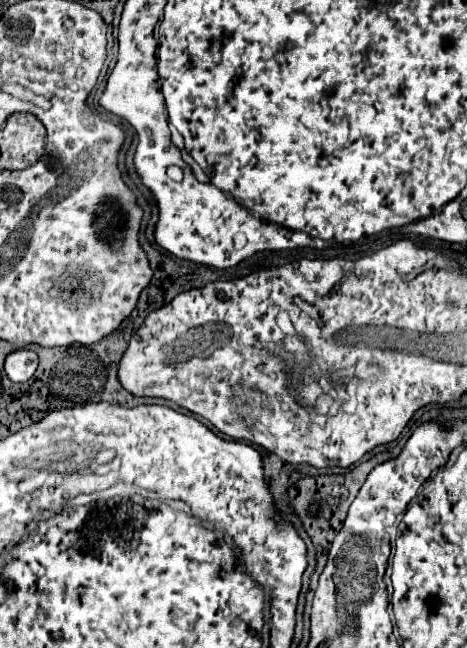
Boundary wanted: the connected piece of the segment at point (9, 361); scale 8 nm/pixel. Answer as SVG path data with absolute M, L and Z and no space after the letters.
M17 350L5 358L5 374L11 382L27 382L37 370L37 354L31 350Z

